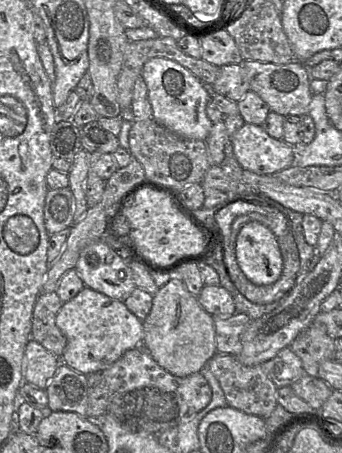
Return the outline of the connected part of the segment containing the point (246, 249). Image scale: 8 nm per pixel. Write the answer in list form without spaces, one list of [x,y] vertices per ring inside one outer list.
[[[244,224],[236,239],[236,258],[244,275],[256,285],[275,283],[283,272],[283,257],[277,238],[264,224]]]

